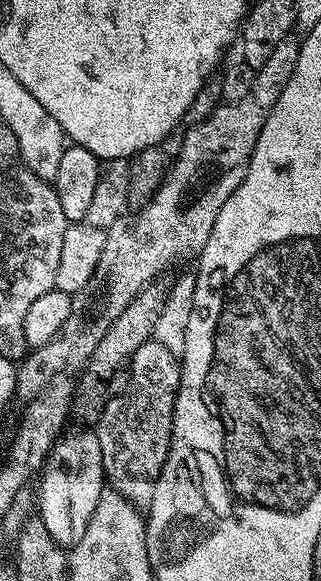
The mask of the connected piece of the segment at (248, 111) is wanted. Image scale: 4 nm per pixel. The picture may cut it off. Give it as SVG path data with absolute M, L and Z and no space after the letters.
M296 40L281 41L279 47L271 51L267 63L257 70L251 92L242 101L218 104L211 119L198 120L194 129L184 130L179 155L159 188L138 208L141 210L134 217L120 217L107 230L99 267L95 267L95 275L91 275L87 287L73 297L67 323L63 323L61 330L39 352L30 352L17 365L16 396L22 397L22 402L40 397L54 379L84 369L95 347L99 347L99 339L107 335L111 323L127 311L127 305L139 291L161 279L157 277L175 268L180 261L200 254L211 235L211 227L215 227L215 219L219 219L219 211L223 211L223 203L231 199L235 187L239 187L247 175L263 123L267 123L275 103L279 103L283 87L287 87L291 75L295 75L300 50Z

